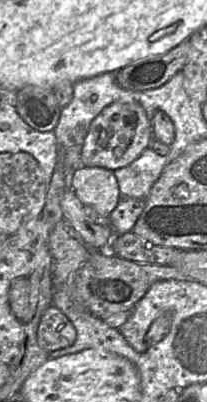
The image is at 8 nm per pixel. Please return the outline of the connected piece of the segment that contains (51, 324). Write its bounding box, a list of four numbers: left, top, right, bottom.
[37,305,77,353]

